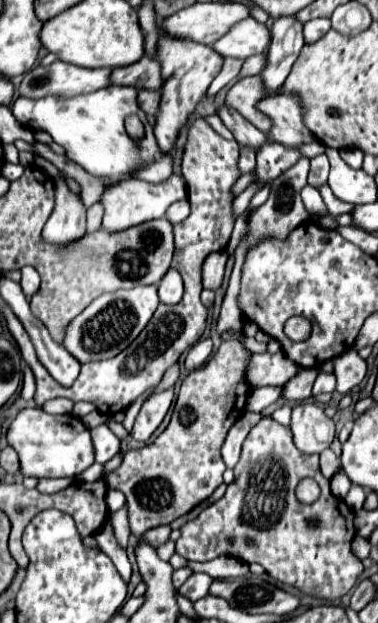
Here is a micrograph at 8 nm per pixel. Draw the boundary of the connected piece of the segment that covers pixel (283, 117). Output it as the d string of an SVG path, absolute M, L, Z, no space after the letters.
M279 95L271 99L267 97L257 103L257 108L273 122L268 141L286 147L300 147L315 139L303 123L303 107L299 95Z

